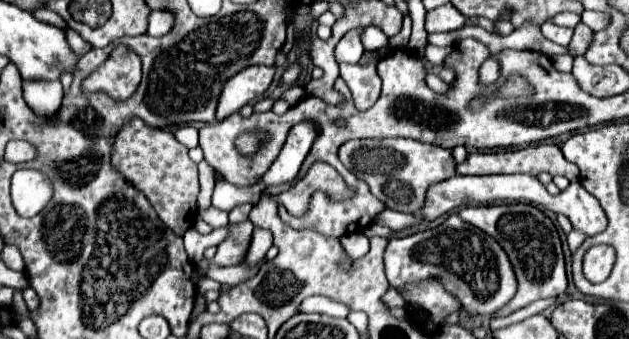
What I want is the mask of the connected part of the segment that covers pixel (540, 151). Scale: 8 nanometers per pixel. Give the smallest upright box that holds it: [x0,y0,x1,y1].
[456,145,578,181]

